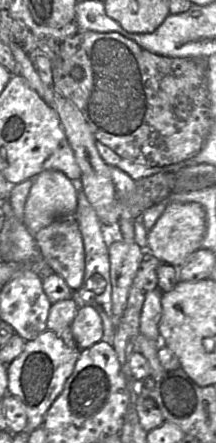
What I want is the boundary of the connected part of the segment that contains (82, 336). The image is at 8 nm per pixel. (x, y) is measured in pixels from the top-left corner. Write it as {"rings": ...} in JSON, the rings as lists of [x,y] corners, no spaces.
{"rings":[[[89,305],[81,307],[71,324],[79,348],[87,349],[103,339],[104,328],[98,312]]]}

